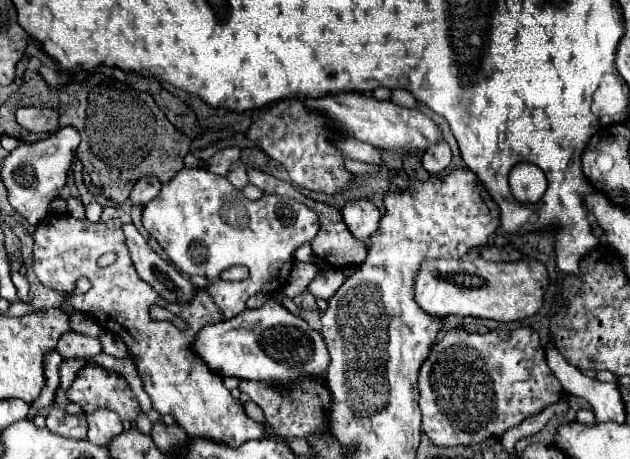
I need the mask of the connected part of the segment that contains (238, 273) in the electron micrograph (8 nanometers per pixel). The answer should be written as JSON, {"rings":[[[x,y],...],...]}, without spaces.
{"rings":[[[234,266],[225,270],[221,273],[221,278],[223,280],[242,280],[248,277],[249,272],[246,267],[242,266]]]}

